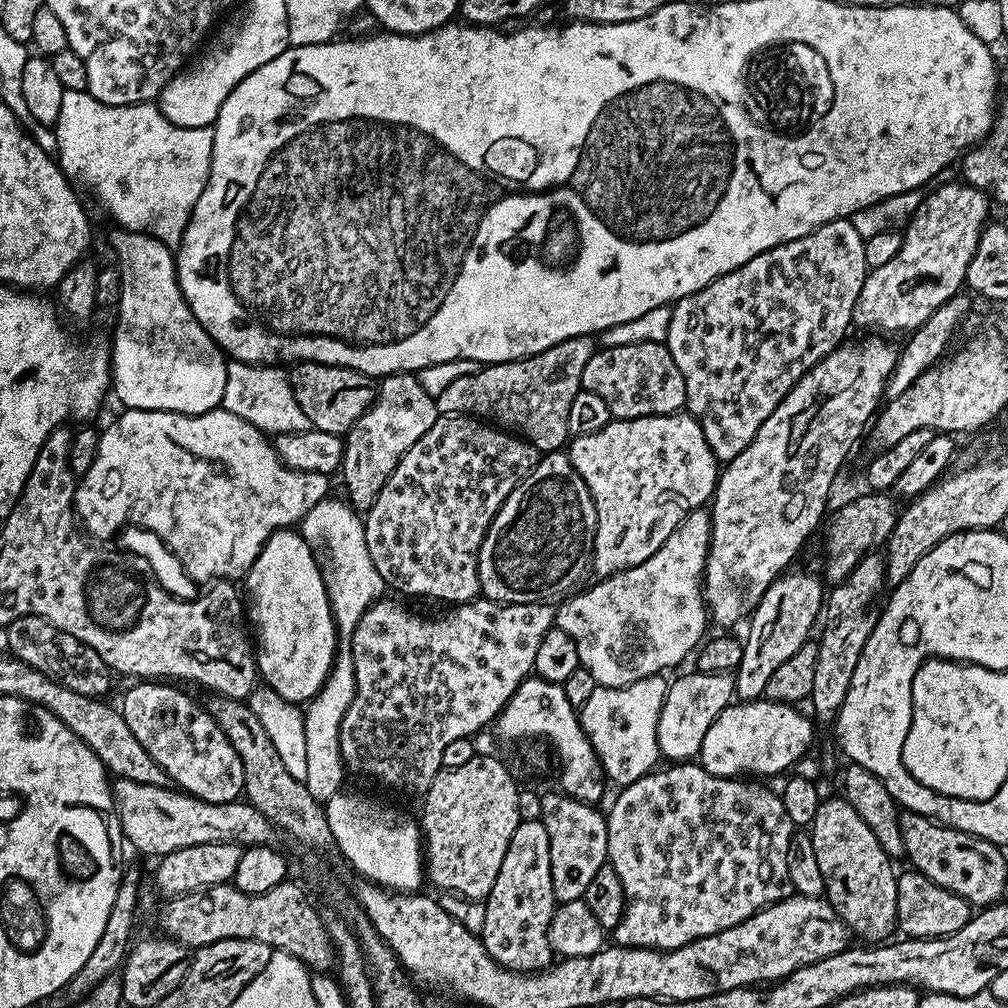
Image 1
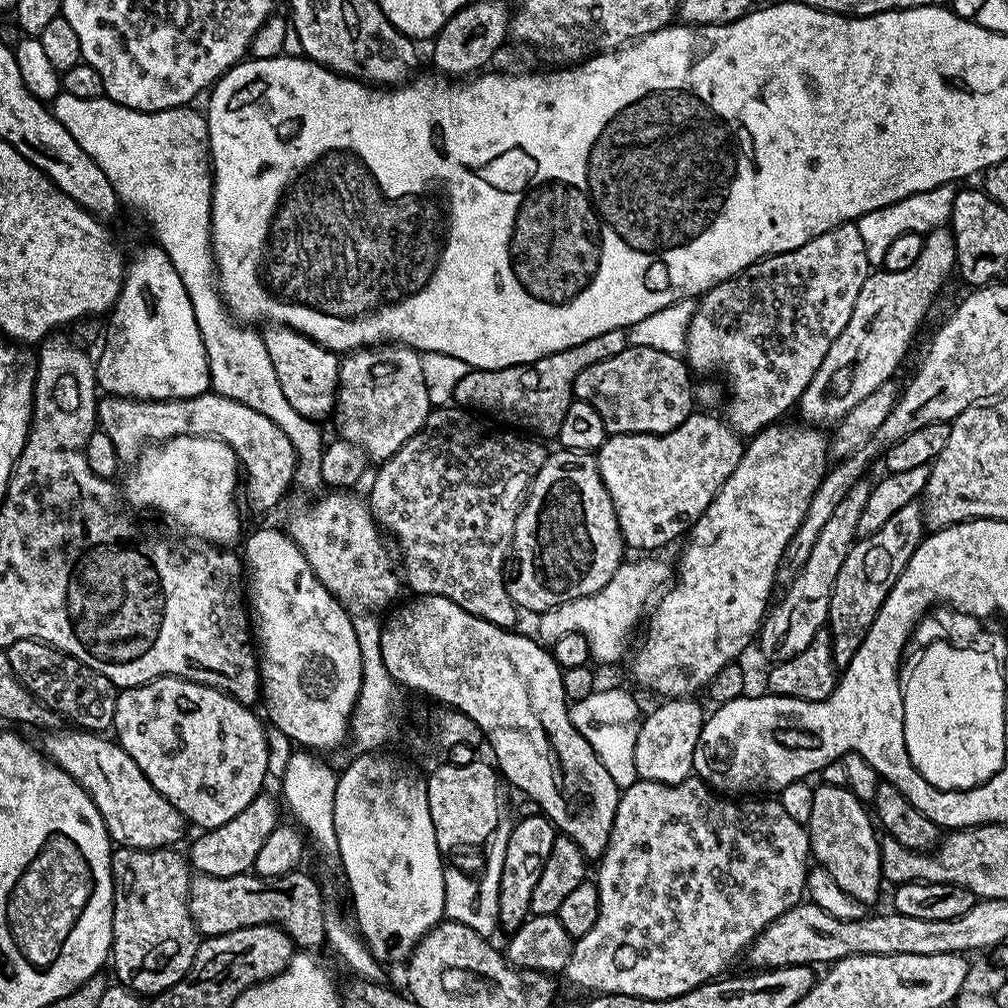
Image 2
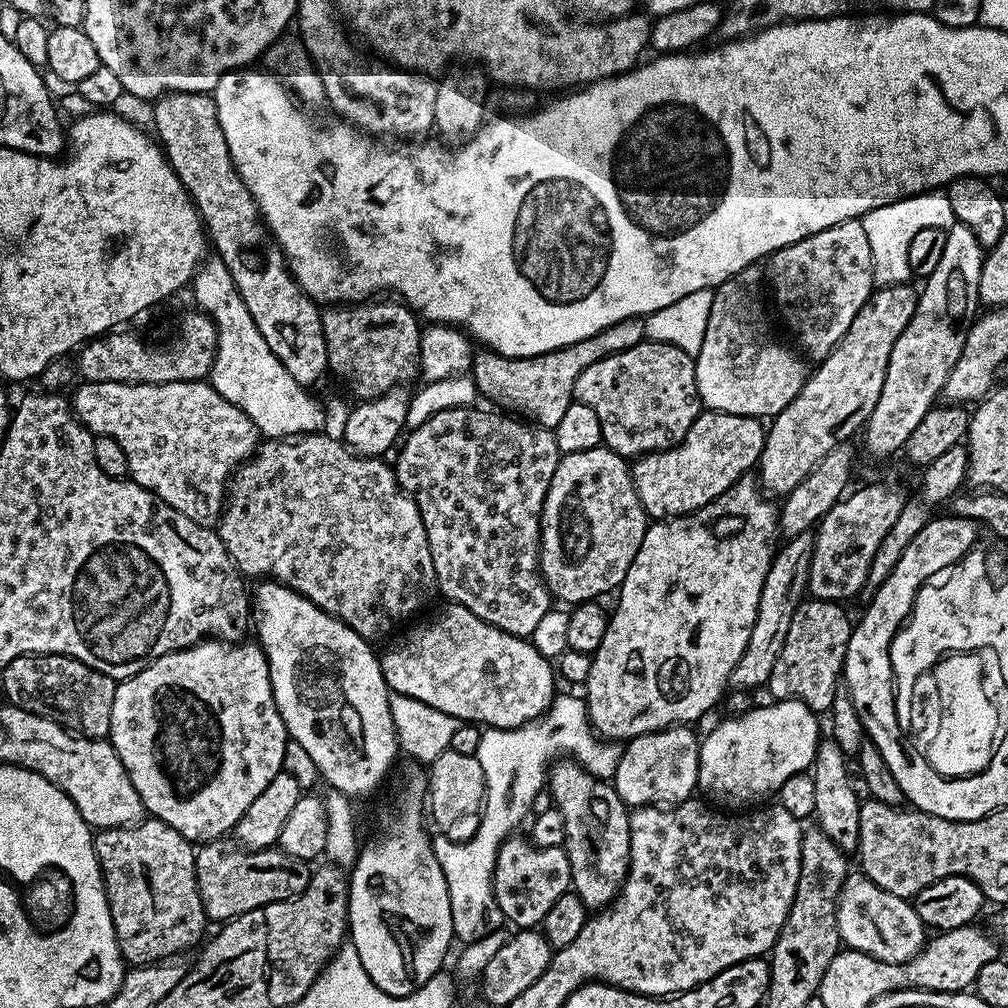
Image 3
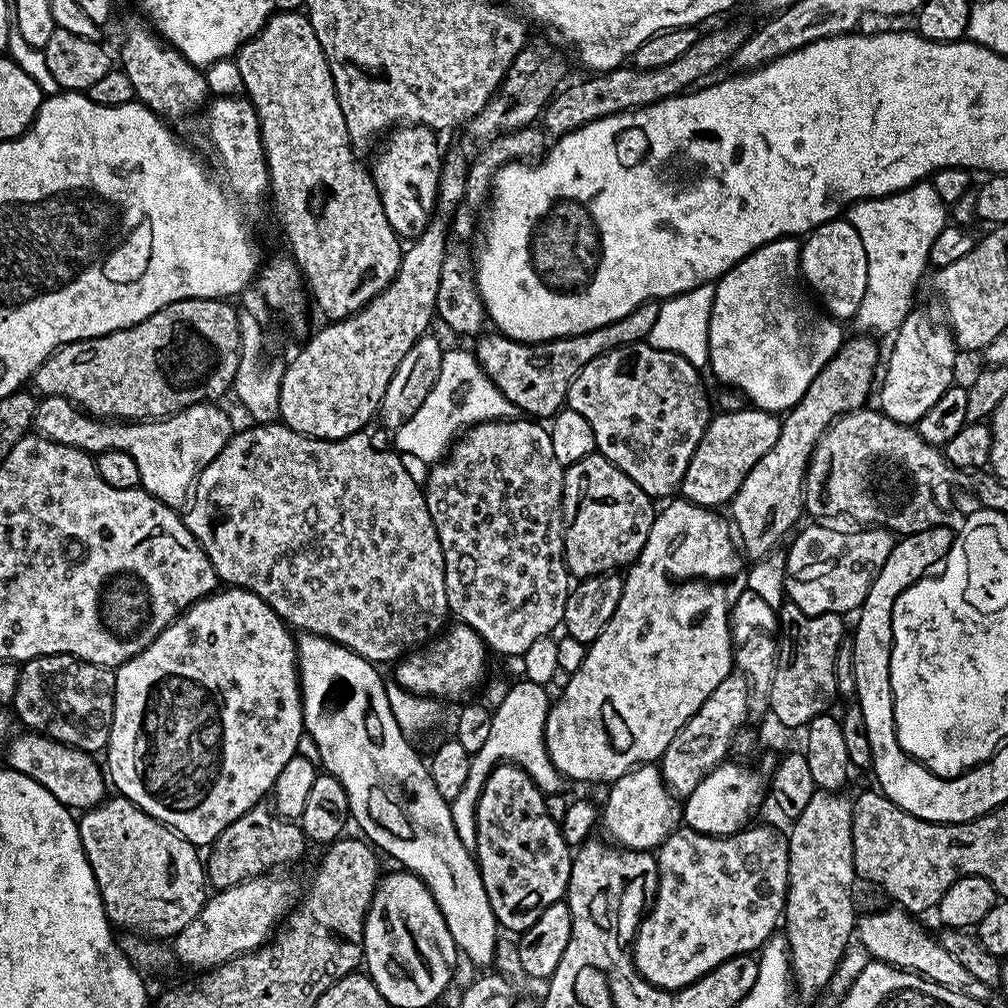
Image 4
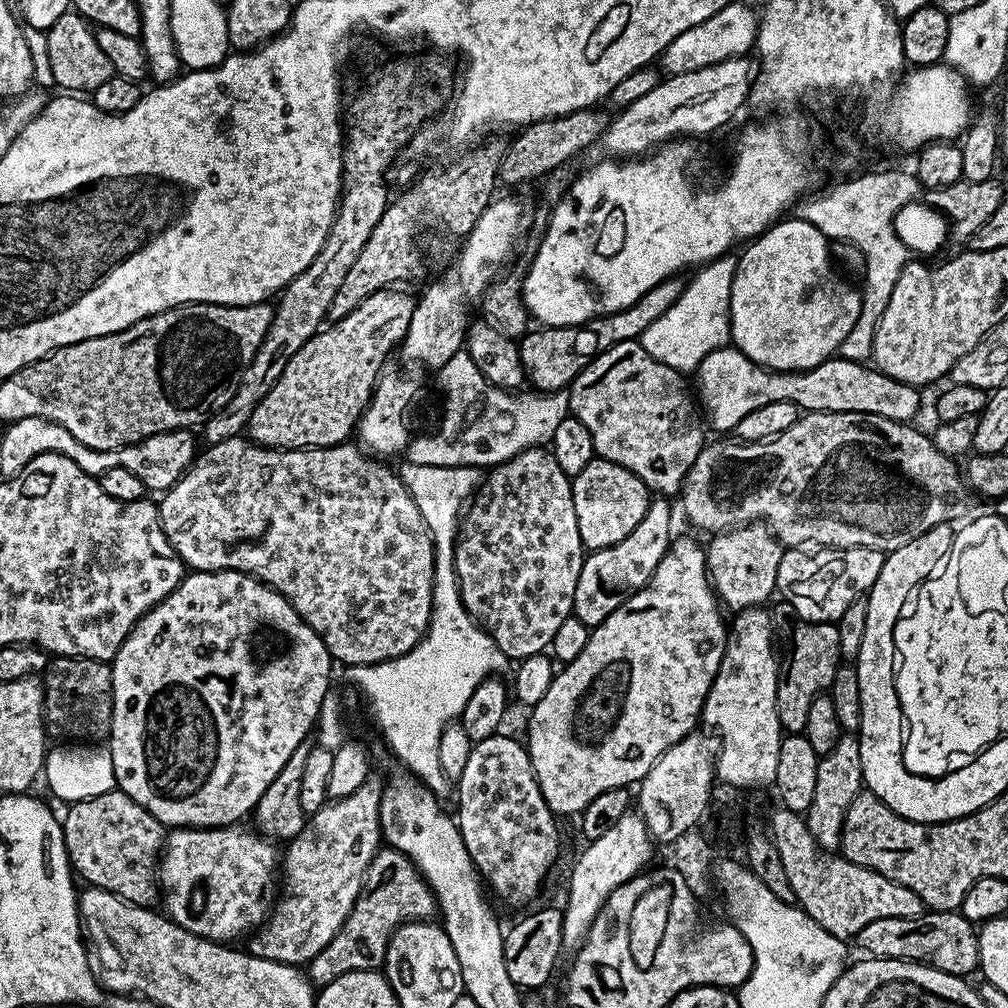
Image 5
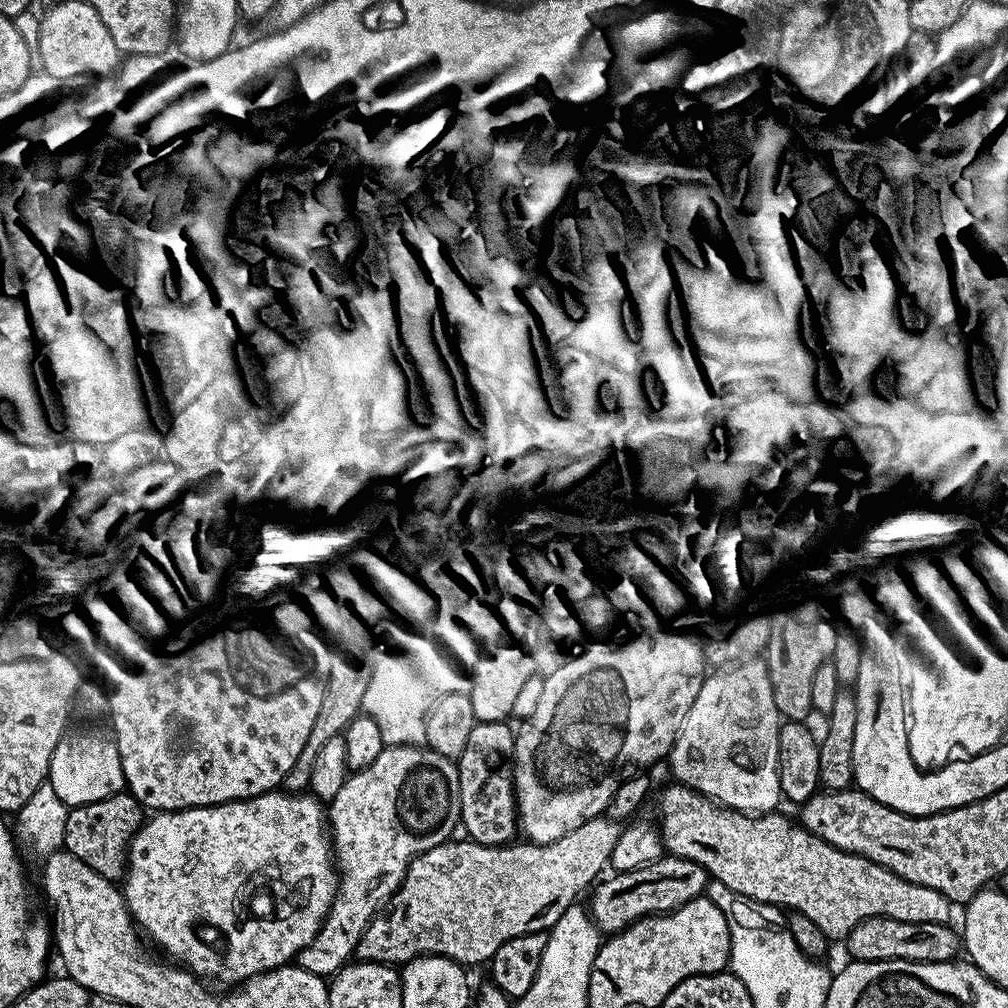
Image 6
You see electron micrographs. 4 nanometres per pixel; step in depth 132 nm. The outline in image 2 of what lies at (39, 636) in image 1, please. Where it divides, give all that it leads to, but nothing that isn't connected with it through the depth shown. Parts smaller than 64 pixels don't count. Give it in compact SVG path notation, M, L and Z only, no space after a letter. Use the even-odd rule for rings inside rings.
M19 640L7 648L10 666L14 674L34 694L41 702L48 707L51 712L56 712L65 721L73 720L77 729L86 732L104 734L115 725L116 722L116 698L118 689L106 678L106 674L98 674L98 670L79 664L75 658L68 656L65 652L60 652L48 644L43 644L40 640Z

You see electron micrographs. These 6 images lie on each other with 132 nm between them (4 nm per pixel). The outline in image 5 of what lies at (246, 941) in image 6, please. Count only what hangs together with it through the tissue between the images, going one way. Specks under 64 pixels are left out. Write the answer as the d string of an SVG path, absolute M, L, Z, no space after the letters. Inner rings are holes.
M244 827L178 828L167 833L158 865L162 904L170 919L190 934L217 942L236 942L239 936L247 937L267 921L270 914L262 914L262 910L270 908L262 906L270 905L254 900L264 884L277 883L278 848L251 827Z

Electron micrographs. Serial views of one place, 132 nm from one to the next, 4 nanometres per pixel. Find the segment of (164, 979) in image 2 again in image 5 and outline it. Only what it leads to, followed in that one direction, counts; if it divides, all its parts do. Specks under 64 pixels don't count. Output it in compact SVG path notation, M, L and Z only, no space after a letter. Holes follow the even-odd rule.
M119 790L98 794L98 798L77 800L67 808L62 823L73 873L81 881L84 879L85 885L101 888L143 908L153 907L162 896L158 865L166 843L165 825Z

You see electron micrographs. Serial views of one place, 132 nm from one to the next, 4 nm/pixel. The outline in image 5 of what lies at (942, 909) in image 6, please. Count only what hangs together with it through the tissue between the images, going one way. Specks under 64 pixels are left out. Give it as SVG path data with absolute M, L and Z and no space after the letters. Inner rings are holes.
M777 807L775 811L770 816L770 833L785 864L794 894L797 895L796 904L827 932L848 942L859 934L862 926L878 918L910 918L925 911L924 903L918 894L914 894L914 890L895 884L874 870L845 860L843 855L829 855L821 850L814 842L801 813L782 807Z

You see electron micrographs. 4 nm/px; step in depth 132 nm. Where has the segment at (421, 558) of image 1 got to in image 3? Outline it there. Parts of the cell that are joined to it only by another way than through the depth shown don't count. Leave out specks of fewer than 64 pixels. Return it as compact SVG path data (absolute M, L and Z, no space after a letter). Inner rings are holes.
M479 406L444 409L434 414L430 419L411 429L406 439L399 445L400 457L394 460L396 480L400 489L411 496L422 514L422 522L426 526L426 534L430 542L430 554L434 558L434 574L439 595L445 596L445 601L466 606L482 622L494 626L511 636L531 637L532 631L546 618L554 604L554 597L540 576L540 516L543 514L543 502L546 498L547 488L550 486L554 470L561 458L561 450L556 441L555 431L537 426L532 422L525 422L512 414L505 414L500 410L483 412Z

